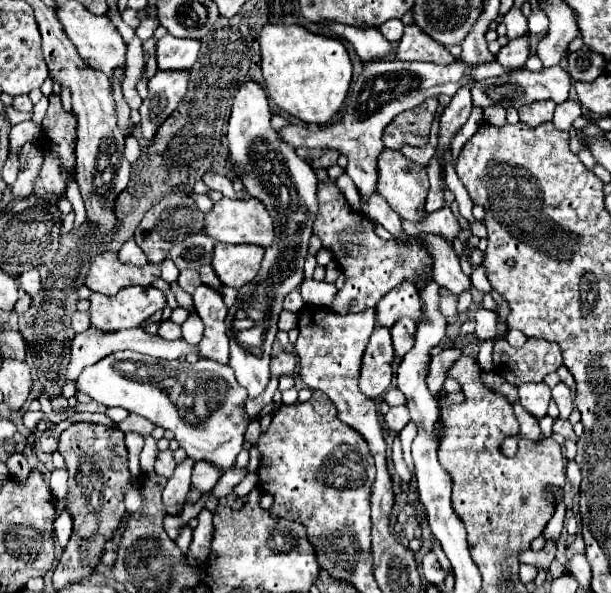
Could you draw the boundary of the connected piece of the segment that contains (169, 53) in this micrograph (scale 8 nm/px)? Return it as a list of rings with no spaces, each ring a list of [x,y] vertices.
[[[165,35],[157,41],[157,65],[161,71],[189,71],[197,61],[201,41]]]

